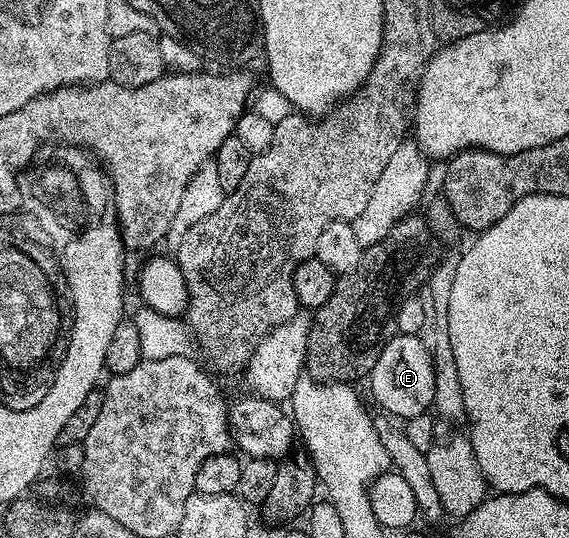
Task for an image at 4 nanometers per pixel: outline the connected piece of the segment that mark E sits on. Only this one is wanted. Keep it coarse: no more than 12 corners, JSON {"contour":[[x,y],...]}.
{"contour":[[402,333],[367,384],[393,419],[433,409],[433,355]]}

